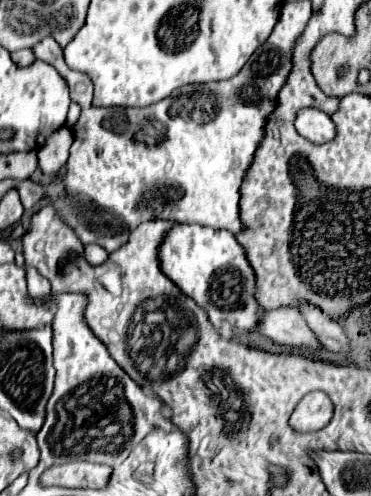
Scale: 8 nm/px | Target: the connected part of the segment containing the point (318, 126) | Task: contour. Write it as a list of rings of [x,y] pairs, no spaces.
[[[300,109],[294,121],[296,131],[312,143],[326,143],[334,137],[334,123],[328,113],[320,109]]]

